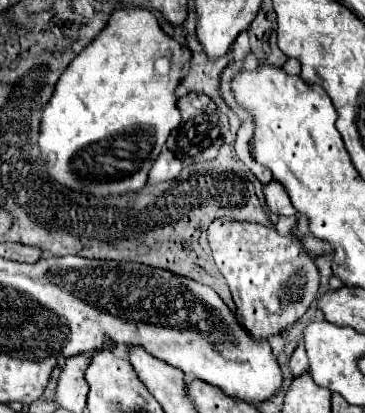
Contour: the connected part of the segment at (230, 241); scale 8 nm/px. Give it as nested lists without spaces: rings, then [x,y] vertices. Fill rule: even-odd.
[[[215,219],[215,223],[211,223],[209,227],[209,245],[213,251],[215,263],[231,289],[231,295],[237,307],[235,317],[241,321],[243,329],[253,339],[267,341],[271,335],[279,335],[283,329],[287,329],[297,319],[301,319],[303,313],[315,301],[319,291],[319,269],[313,257],[307,255],[303,247],[295,243],[291,233],[281,235],[277,233],[277,229],[263,227],[259,223],[237,223],[231,219]]]

